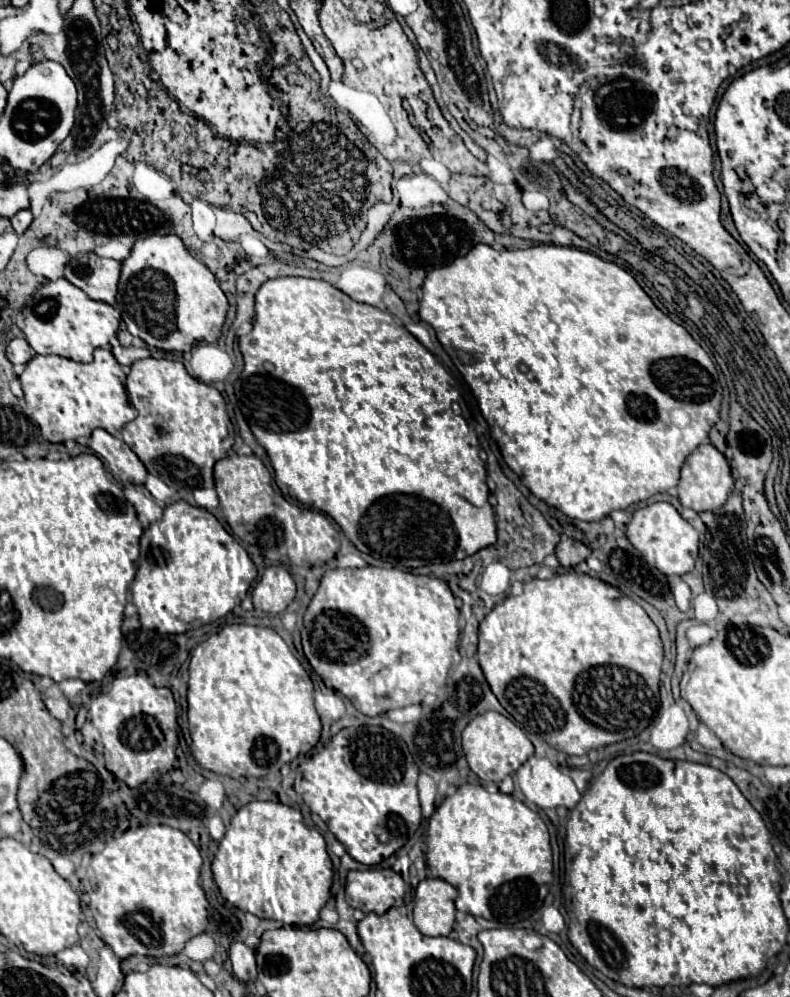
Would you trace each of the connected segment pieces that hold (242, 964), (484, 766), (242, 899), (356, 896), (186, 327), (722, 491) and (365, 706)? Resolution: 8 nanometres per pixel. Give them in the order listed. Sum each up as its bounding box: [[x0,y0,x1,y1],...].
[[229,941,257,981],[463,711,533,783],[213,801,333,925],[345,869,409,915],[115,235,227,353],[679,443,735,513],[303,567,463,717]]

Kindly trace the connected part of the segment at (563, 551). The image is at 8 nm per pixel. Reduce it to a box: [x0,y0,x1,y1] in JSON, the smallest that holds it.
[555,539,589,569]

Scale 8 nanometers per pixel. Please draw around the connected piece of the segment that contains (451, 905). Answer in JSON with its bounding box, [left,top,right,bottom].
[413,879,457,935]

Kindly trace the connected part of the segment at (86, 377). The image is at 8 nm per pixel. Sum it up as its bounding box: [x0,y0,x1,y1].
[19,349,135,443]

